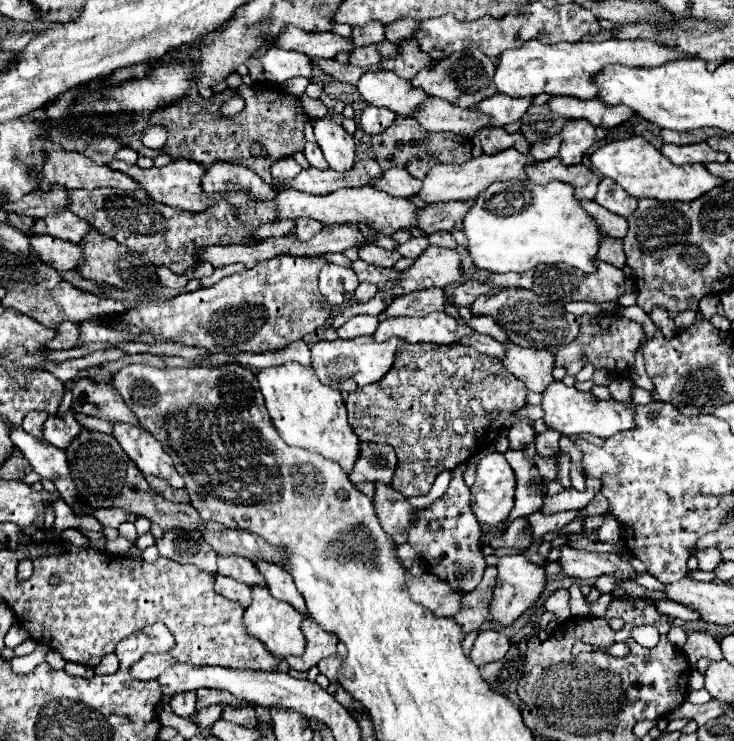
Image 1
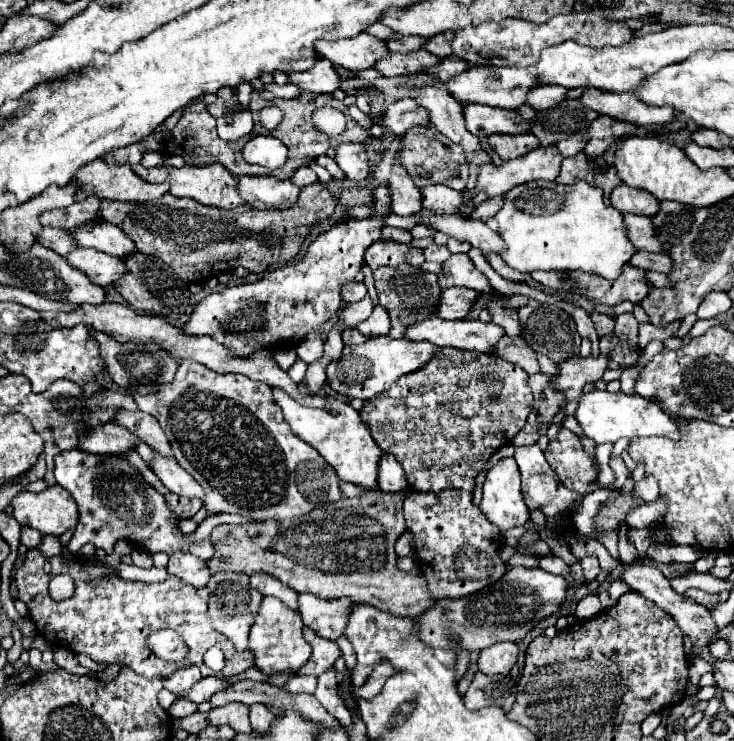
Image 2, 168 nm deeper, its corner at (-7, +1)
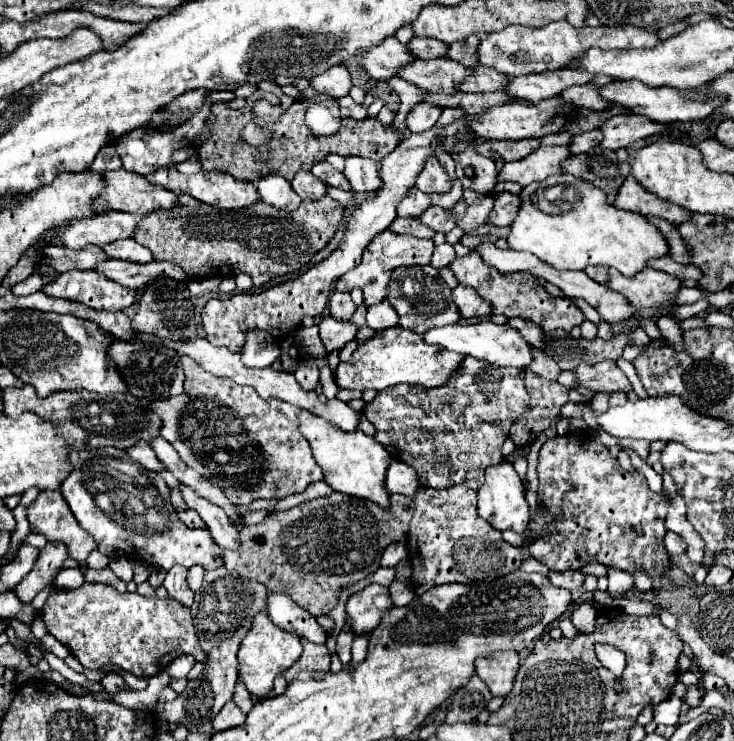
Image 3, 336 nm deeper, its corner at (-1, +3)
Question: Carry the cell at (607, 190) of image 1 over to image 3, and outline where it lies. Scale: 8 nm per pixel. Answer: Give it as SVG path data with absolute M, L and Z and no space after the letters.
M632 175L626 177L626 181L622 183L622 189L618 191L614 205L618 209L632 211L638 215L662 217L674 225L680 225L690 219L690 213L686 209L682 209L674 203L668 203L668 201L660 201L660 197L648 193L642 185L638 185L638 181Z

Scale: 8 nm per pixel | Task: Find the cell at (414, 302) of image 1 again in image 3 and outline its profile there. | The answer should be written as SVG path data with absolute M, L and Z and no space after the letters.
M458 285L456 289L452 289L452 297L454 297L454 303L460 309L462 319L488 317L490 315L490 303L482 301L482 297L472 287Z

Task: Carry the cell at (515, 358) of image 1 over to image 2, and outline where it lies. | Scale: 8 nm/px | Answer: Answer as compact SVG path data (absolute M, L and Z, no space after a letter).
M586 357L586 359L568 359L558 365L560 375L552 377L552 385L556 385L568 399L578 399L586 383L598 383L608 369L608 357Z

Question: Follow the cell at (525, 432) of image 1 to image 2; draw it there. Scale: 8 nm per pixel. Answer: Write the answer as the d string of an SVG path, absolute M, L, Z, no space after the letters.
M538 373L532 375L528 379L532 391L534 391L534 399L536 399L536 407L528 417L528 423L524 427L524 431L520 431L512 443L516 447L524 447L524 445L534 445L538 443L538 439L542 435L546 435L548 427L552 425L554 415L560 411L560 407L566 403L566 397L562 391L558 391L556 387L552 387L550 377L546 373Z

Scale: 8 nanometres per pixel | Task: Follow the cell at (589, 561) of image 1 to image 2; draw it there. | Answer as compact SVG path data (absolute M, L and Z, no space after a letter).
M636 563L636 565L626 567L626 571L624 571L624 575L622 575L622 581L626 581L626 583L628 583L636 593L640 593L642 597L654 601L660 609L664 609L664 611L676 621L676 625L680 627L682 635L686 635L686 637L692 641L694 647L698 647L698 649L708 649L708 647L712 645L712 641L716 639L718 627L716 627L716 623L714 623L710 611L708 611L704 605L700 605L700 603L688 599L686 595L676 593L676 591L670 587L670 581L662 575L660 569L656 569L656 567L652 567L652 565Z

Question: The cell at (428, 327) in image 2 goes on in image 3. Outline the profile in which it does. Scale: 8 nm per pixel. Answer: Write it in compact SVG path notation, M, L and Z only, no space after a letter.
M492 321L458 323L458 325L446 325L446 327L438 327L438 329L428 329L422 337L424 337L426 343L446 347L448 351L454 351L454 353L472 355L476 359L484 359L484 361L494 363L494 365L510 365L510 367L524 369L532 361L530 345L522 339L522 335L516 329L508 327L508 325L496 325Z

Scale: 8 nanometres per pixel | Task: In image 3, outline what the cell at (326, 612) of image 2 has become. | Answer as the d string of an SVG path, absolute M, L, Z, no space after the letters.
M370 583L362 593L352 595L346 601L346 615L350 617L348 627L354 635L368 635L374 627L378 627L382 615L392 607L392 599L388 587L378 583Z

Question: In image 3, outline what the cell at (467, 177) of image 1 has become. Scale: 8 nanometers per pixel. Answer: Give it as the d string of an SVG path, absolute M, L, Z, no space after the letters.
M554 133L542 137L542 145L534 153L530 153L530 157L504 165L504 169L498 173L498 183L514 181L524 187L534 181L542 181L550 175L558 175L560 163L570 157L568 143L568 133Z

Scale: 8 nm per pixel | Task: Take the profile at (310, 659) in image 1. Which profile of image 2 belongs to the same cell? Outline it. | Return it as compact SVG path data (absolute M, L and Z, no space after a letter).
M304 627L304 639L312 645L312 657L308 663L298 671L298 675L314 675L320 677L324 671L334 667L336 659L340 657L340 649L334 641L318 637L312 629Z

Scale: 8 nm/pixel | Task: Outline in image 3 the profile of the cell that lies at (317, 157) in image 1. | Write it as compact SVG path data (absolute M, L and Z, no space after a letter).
M318 161L318 163L314 163L314 167L310 169L316 177L320 177L324 183L328 183L328 185L332 185L332 187L340 187L340 189L346 189L346 191L350 191L350 183L346 181L346 177L340 173L340 171L336 171L328 161Z

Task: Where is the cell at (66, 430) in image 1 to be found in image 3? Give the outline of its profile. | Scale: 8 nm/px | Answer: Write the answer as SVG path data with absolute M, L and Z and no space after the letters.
M138 439L136 445L126 447L124 451L126 451L126 455L130 457L130 461L140 463L142 467L146 467L146 469L150 469L150 471L160 471L160 469L164 469L164 465L158 461L158 457L154 455L152 447L150 447L144 439Z

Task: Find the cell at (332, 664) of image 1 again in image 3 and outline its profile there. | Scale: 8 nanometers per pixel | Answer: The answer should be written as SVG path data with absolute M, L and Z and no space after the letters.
M342 629L340 635L338 635L338 643L336 643L336 653L342 661L342 665L348 665L350 663L350 645L352 645L352 633L350 629Z

